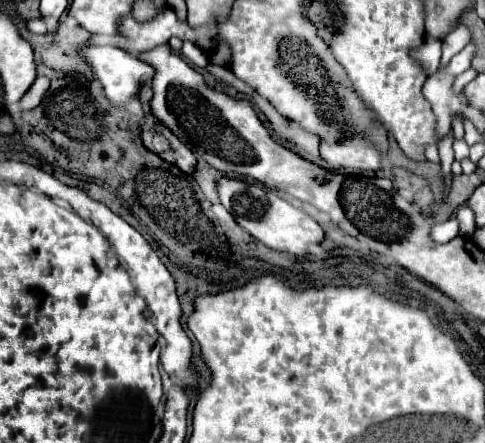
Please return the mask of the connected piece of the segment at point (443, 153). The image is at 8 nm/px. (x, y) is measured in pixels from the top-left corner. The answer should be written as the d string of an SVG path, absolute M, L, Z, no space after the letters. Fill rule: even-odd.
M453 132L449 136L445 136L441 142L439 142L439 156L441 156L441 174L445 178L449 178L451 174L451 164L455 160L455 154L453 154Z

